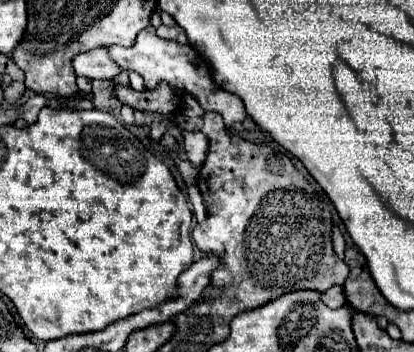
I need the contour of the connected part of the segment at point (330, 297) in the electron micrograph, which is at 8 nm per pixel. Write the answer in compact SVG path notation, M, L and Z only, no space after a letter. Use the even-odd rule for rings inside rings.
M331 287L327 293L323 293L323 303L331 309L337 309L341 305L345 305L345 295L343 295L343 289L341 287Z

